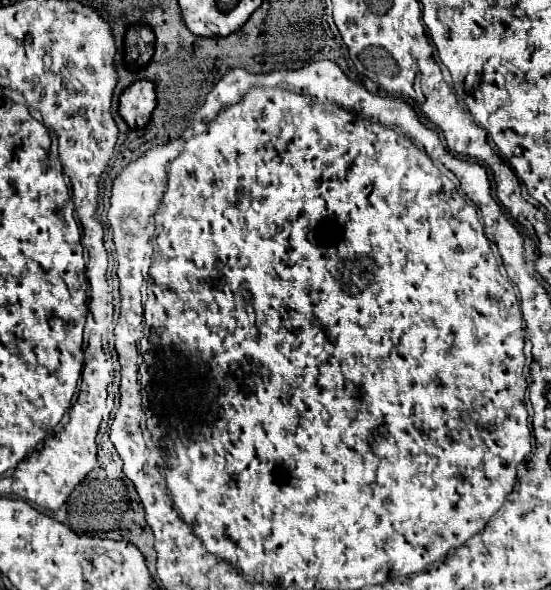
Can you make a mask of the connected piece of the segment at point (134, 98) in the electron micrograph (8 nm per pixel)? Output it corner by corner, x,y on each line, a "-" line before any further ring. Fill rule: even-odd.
136,82
124,90
120,96
118,114
124,118
130,130
140,130
150,120
152,110
156,108
156,92
150,82

